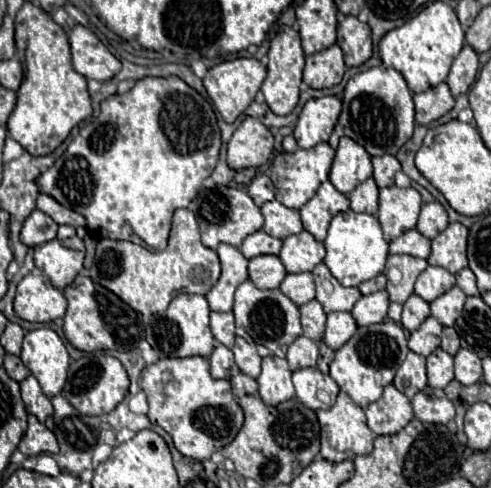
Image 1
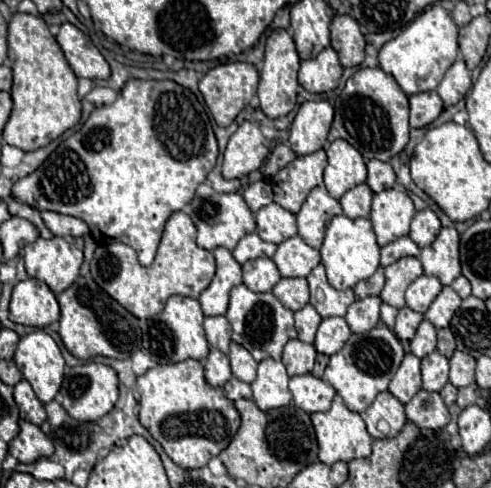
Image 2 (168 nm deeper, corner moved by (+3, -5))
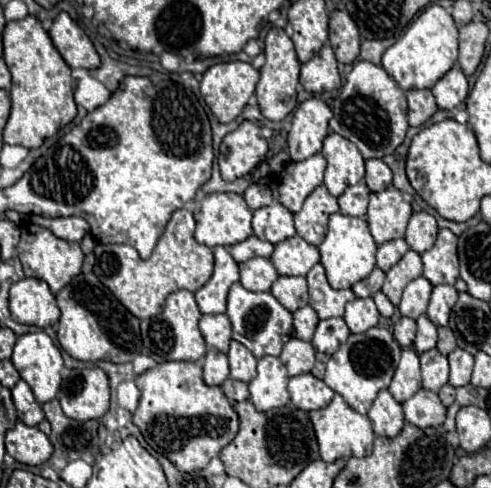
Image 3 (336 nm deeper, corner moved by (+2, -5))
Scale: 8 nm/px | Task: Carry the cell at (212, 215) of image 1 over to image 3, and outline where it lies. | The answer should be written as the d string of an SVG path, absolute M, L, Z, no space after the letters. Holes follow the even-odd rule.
M210 193L202 201L196 203L194 209L194 219L196 219L196 241L208 247L228 247L234 243L240 243L252 235L252 211L246 207L246 201L238 193Z

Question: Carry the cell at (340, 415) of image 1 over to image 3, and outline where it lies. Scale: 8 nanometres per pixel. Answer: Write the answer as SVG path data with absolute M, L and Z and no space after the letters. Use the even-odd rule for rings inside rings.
M334 395L334 399L318 411L310 411L310 421L316 431L318 447L320 447L320 457L324 461L336 461L340 457L366 457L372 453L372 443L374 443L374 433L370 419L352 407L346 405L346 401L340 395Z

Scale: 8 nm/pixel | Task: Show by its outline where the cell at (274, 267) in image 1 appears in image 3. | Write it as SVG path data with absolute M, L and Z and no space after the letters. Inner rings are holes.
M254 257L240 265L240 283L250 291L268 291L276 279L278 271L270 259Z

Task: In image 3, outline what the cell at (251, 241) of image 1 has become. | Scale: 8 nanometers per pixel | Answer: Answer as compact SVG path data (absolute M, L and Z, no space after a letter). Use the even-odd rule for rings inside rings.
M250 235L248 239L244 239L236 245L230 245L228 251L230 251L230 255L234 257L236 263L244 263L252 257L270 257L272 251L274 251L274 245L268 243L268 241L258 239L256 235Z

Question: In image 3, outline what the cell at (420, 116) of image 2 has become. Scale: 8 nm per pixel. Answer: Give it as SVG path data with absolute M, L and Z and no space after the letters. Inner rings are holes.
M412 89L406 93L406 99L408 99L408 123L412 127L424 125L438 111L438 105L430 89L422 89L422 91Z

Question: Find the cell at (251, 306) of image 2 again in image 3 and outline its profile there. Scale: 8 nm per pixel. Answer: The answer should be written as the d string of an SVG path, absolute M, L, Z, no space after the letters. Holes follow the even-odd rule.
M234 283L228 293L228 311L226 315L232 321L232 339L246 345L254 355L280 355L284 343L294 337L292 313L284 309L272 293L254 293L244 289L240 283Z

